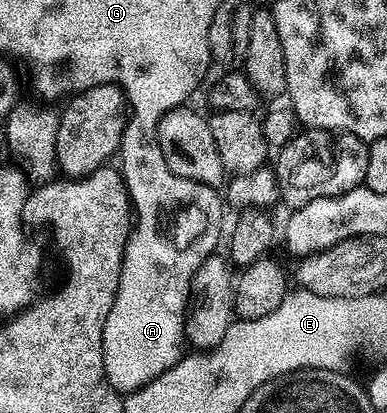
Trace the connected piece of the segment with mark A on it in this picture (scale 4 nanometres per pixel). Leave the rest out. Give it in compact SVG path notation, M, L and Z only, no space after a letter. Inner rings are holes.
M127 126L117 154L123 157L121 173L137 221L123 253L117 296L105 320L103 359L109 384L127 396L177 365L184 353L183 320L191 281L197 268L216 253L225 202L216 187L185 180L171 171L161 152L159 128L131 140Z

